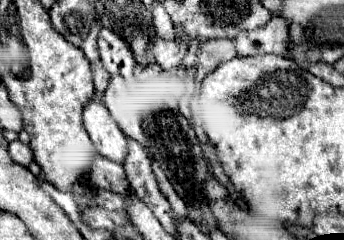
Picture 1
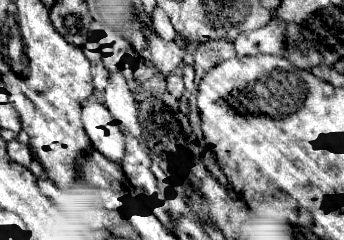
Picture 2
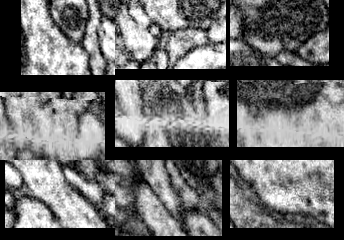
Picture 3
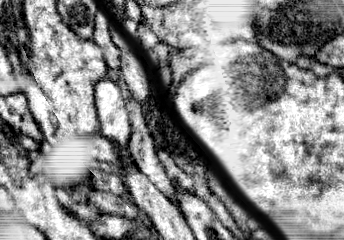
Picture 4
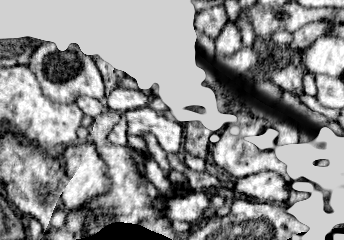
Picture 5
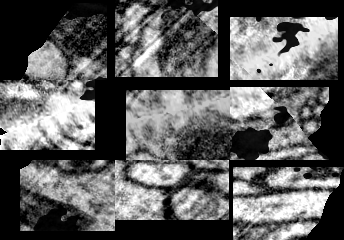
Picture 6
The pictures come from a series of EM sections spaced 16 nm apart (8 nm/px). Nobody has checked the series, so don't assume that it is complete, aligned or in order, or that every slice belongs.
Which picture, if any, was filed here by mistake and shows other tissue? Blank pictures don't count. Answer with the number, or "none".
5

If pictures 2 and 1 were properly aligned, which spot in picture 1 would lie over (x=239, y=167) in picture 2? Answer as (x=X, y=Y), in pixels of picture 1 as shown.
(x=239, y=167)

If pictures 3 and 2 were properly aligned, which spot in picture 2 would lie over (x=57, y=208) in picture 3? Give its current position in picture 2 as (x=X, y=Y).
(x=31, y=219)

